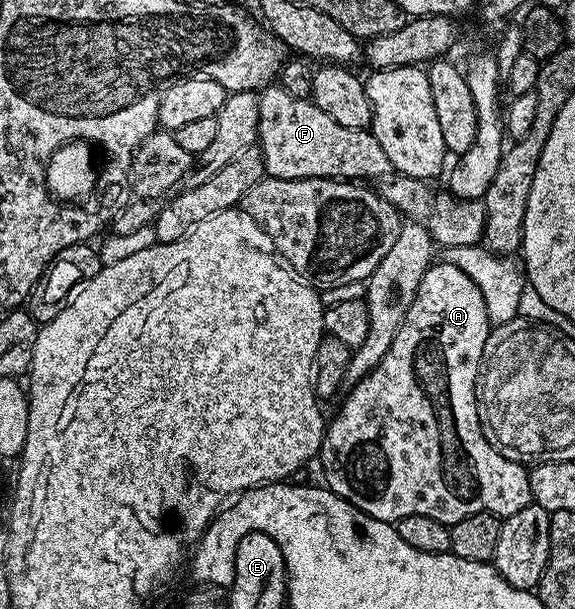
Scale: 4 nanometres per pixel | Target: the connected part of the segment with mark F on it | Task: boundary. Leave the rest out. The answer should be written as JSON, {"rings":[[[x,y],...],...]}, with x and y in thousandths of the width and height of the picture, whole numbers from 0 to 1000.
{"rings":[[[463,144],[459,148],[463,153],[456,151],[450,159],[454,169],[454,200],[447,209],[450,250],[461,261],[461,281],[466,289],[485,294],[577,291],[581,294],[633,294],[642,299],[652,296],[654,291],[675,292],[685,282],[680,261],[673,258],[666,241],[659,241],[659,228],[652,228],[647,215],[617,209],[590,209],[590,202],[583,202],[576,189],[553,179],[543,164],[510,159],[496,144],[480,144]]]}

